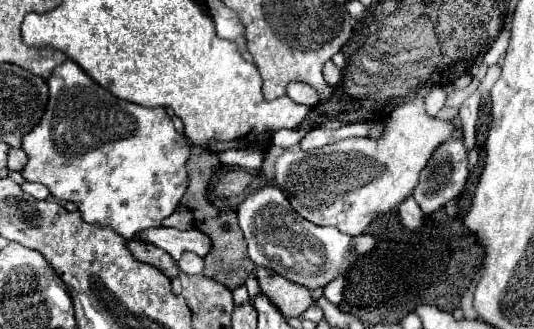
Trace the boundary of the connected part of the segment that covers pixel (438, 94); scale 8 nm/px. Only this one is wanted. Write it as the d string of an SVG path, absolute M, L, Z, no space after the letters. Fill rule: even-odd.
M437 86L437 88L433 88L431 94L427 96L427 114L429 114L429 116L435 116L435 114L443 108L443 104L445 104L445 92Z

